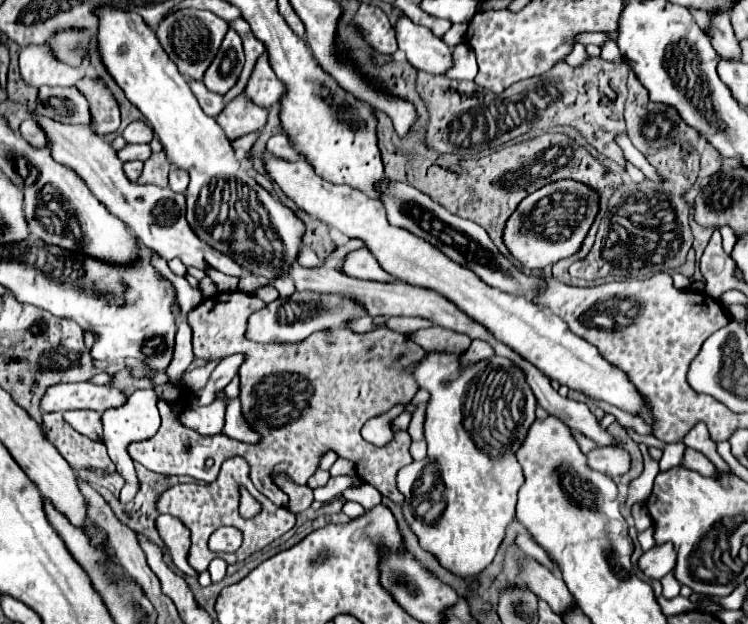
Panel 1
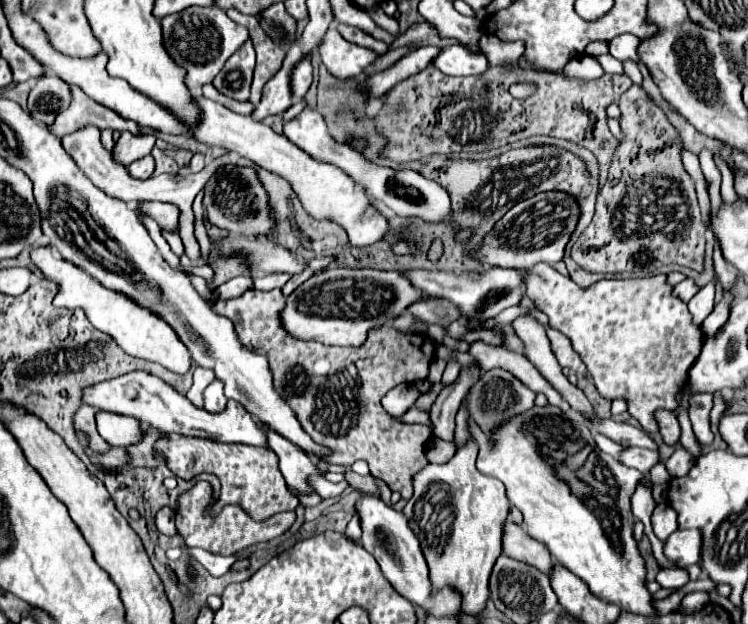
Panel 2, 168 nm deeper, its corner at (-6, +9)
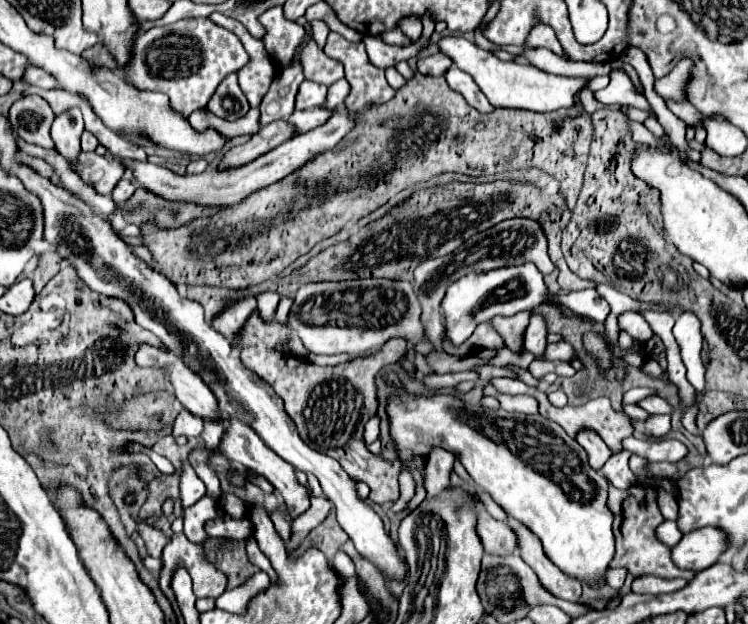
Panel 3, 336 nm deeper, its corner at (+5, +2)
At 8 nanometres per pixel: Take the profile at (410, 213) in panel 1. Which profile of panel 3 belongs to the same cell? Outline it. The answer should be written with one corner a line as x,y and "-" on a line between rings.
316,107
310,111
294,111
288,121
298,129
298,133
304,133
304,131
312,131
312,129
324,125
328,121
328,115
332,115
332,113
334,113
332,109

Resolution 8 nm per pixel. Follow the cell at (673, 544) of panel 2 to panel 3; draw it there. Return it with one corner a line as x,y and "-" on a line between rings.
702,527
692,533
686,533
678,541
678,545
672,547
672,561
680,569
700,571
720,561
728,547
728,535
722,529

